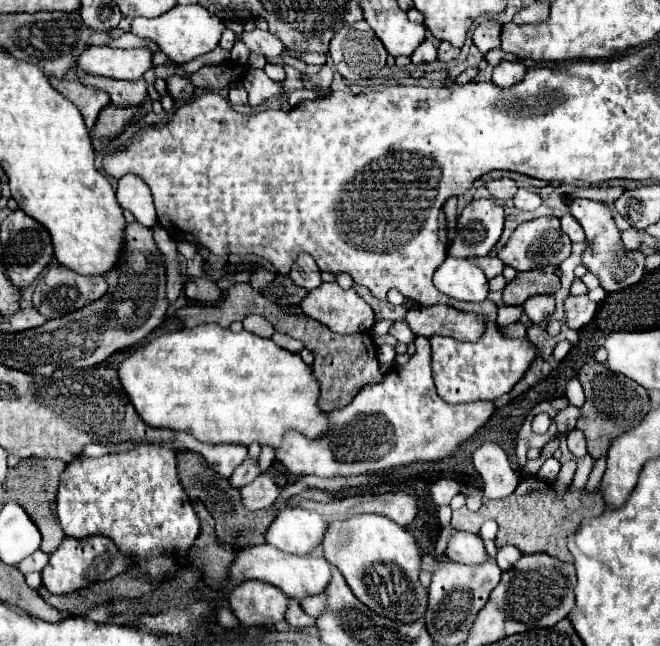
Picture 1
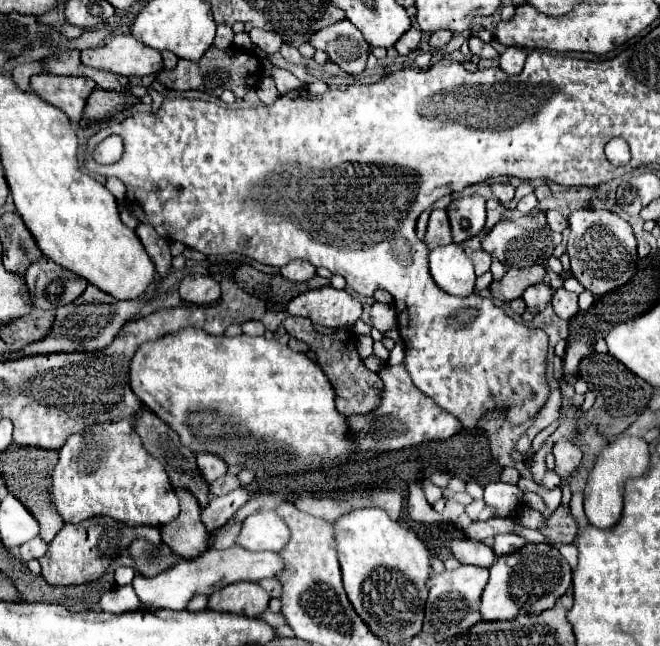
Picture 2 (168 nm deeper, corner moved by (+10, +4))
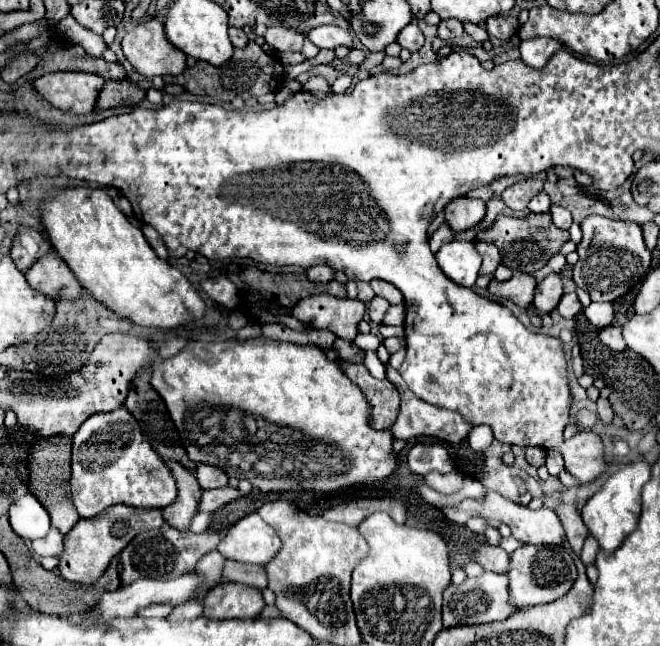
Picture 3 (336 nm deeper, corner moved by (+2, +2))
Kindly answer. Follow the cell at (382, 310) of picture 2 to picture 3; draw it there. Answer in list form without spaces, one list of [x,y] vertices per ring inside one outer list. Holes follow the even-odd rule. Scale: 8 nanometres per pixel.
[[[374,297],[374,299],[370,301],[370,309],[368,309],[370,319],[372,319],[374,323],[382,325],[382,319],[384,319],[384,315],[386,315],[388,307],[390,307],[390,303],[388,303],[386,299],[382,299],[382,297]]]

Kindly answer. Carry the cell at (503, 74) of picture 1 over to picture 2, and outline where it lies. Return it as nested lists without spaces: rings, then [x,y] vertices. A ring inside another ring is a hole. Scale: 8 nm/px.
[[[508,47],[502,55],[500,55],[500,69],[504,69],[508,75],[518,75],[520,69],[524,67],[524,59],[526,59],[526,51],[518,49],[518,47]]]

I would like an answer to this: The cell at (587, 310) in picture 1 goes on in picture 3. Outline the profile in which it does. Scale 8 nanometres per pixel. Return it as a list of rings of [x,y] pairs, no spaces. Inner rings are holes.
[[[566,293],[562,297],[562,301],[558,303],[558,313],[564,317],[564,319],[572,319],[576,317],[578,313],[582,313],[582,303],[578,301],[578,295],[576,293]]]

